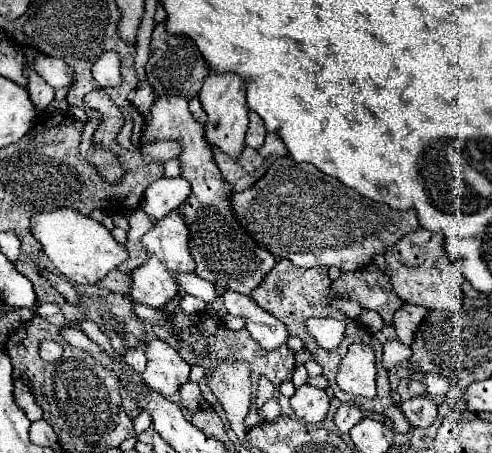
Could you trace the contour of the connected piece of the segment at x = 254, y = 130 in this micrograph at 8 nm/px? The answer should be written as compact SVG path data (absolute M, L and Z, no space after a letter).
M250 112L250 126L248 126L248 132L246 132L246 146L260 148L262 142L264 142L264 136L266 136L264 122L258 118L258 114Z

